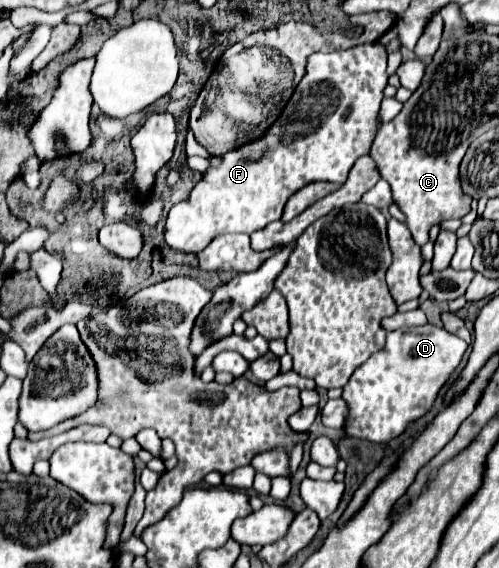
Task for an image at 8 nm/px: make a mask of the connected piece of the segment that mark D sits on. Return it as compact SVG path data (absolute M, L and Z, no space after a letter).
M430 323L422 327L400 327L388 333L386 345L360 365L342 387L342 399L348 405L344 437L374 443L388 443L400 437L412 421L432 409L440 389L458 369L466 347L460 337Z

